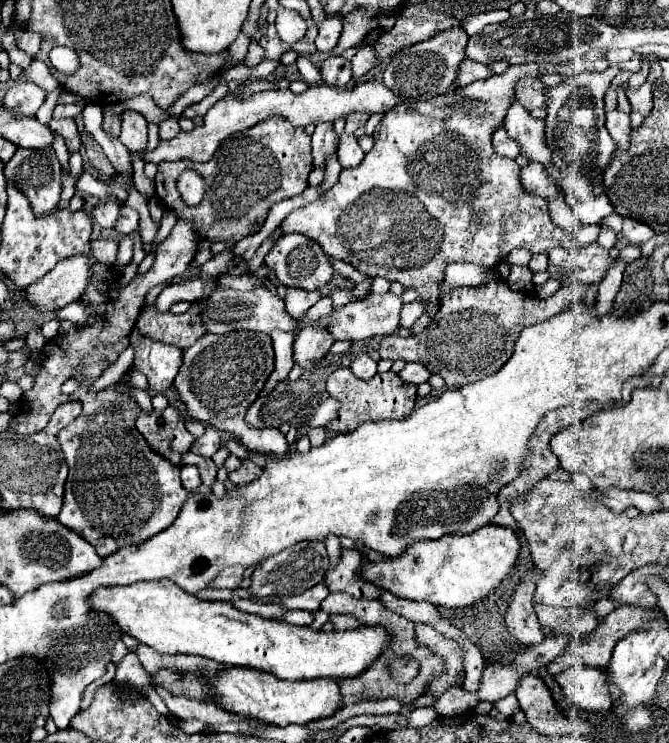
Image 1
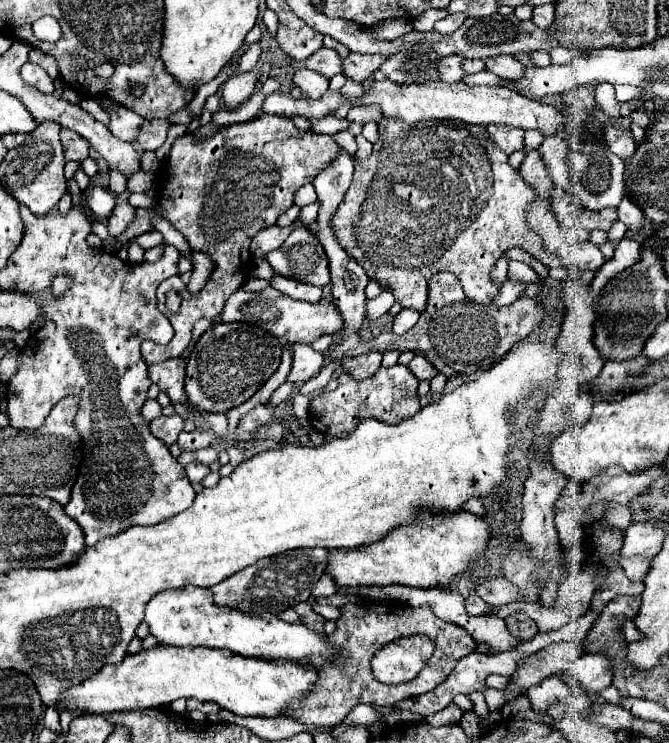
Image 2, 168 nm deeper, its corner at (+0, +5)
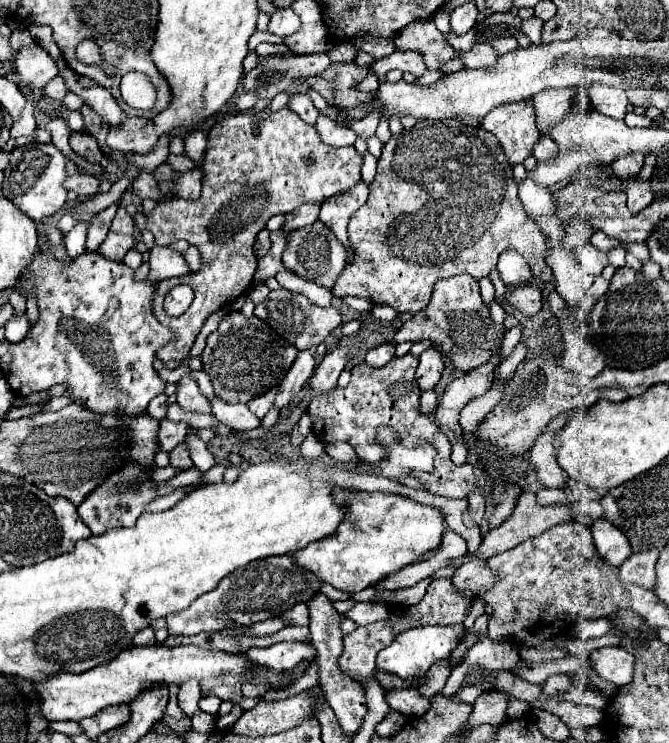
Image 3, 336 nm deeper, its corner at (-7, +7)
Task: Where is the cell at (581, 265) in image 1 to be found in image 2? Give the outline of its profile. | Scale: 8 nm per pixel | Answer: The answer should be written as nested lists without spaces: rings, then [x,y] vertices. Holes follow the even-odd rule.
[[[590,241],[580,243],[578,253],[574,257],[574,265],[580,271],[598,271],[604,263],[606,263],[606,259],[604,259],[602,251],[594,243],[590,243]]]

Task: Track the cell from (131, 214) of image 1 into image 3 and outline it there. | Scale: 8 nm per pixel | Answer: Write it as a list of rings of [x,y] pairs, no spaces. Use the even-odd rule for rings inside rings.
[[[119,207],[117,215],[115,215],[113,223],[111,223],[111,231],[113,233],[121,233],[121,235],[133,235],[135,233],[135,221],[125,211],[125,207]]]

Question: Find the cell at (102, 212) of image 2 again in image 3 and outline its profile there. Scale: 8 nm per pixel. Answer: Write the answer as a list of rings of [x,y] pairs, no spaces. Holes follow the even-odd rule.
[[[75,173],[75,175],[65,179],[63,187],[69,191],[75,191],[79,197],[93,197],[99,191],[99,181],[95,177],[89,177],[89,175]]]

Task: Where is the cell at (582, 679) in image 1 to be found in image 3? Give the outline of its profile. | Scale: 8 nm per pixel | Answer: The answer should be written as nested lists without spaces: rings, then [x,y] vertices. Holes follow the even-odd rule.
[[[623,647],[597,649],[591,653],[591,663],[599,677],[603,677],[609,683],[615,683],[617,687],[623,687],[633,679],[635,657]]]

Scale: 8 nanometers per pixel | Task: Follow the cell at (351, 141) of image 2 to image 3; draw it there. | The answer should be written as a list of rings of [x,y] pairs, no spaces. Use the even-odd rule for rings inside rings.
[[[319,115],[317,117],[315,129],[317,129],[321,141],[327,143],[327,145],[331,145],[331,147],[349,147],[357,139],[357,135],[355,135],[353,129],[343,127],[343,125],[337,125],[335,121],[331,121],[325,115]]]

